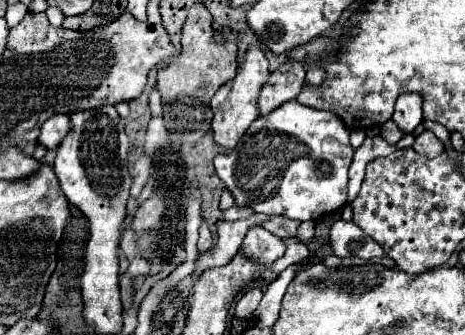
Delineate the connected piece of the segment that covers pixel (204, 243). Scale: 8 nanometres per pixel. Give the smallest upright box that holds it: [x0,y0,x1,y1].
[197,220,213,252]

